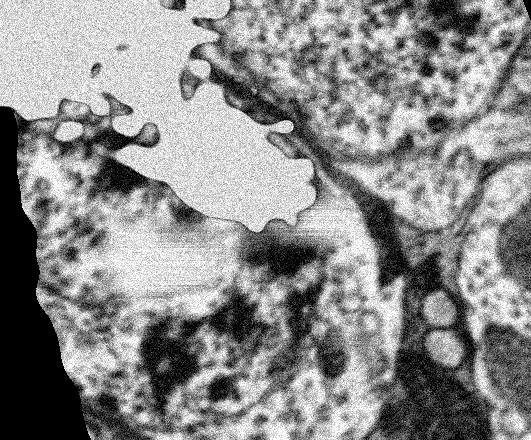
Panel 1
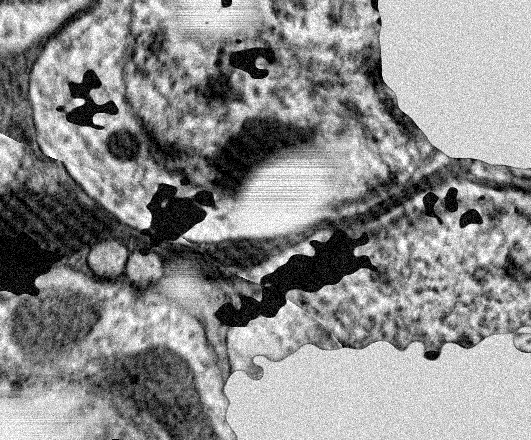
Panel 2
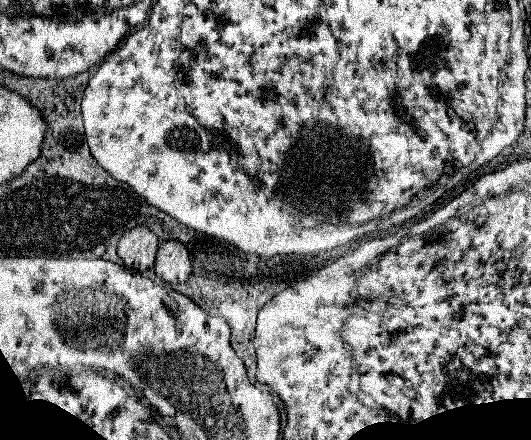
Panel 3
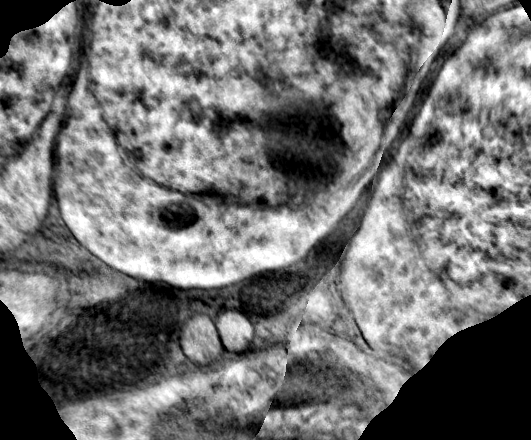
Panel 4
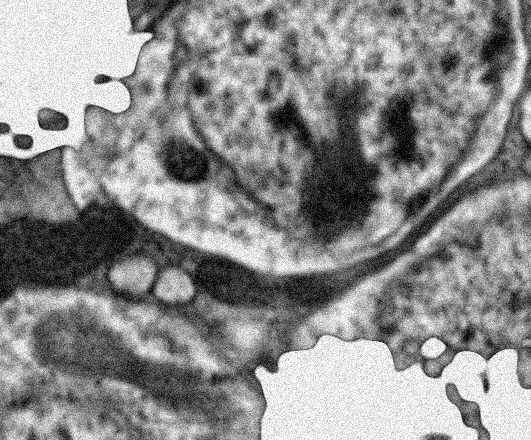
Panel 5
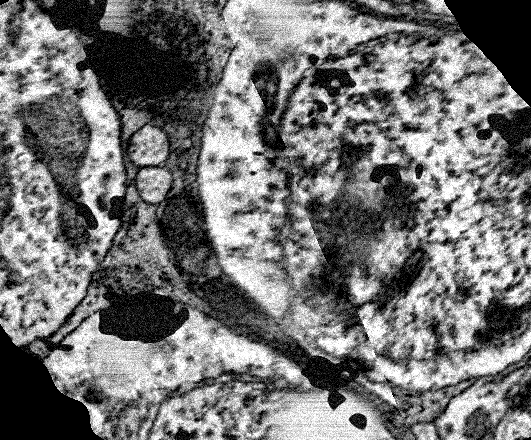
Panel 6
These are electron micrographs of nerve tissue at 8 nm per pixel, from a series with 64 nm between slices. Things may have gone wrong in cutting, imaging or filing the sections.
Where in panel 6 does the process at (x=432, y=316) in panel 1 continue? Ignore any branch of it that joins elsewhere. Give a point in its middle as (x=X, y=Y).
(x=153, y=185)

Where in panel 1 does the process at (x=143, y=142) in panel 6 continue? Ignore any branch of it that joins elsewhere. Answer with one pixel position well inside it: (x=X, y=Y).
(x=447, y=346)

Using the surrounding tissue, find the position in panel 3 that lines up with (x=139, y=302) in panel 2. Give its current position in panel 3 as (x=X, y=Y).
(x=168, y=298)

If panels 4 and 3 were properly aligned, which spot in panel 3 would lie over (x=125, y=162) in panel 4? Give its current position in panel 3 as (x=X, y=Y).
(x=174, y=74)

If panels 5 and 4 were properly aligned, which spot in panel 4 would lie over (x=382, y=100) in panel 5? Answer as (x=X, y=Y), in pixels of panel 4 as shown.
(x=296, y=39)

